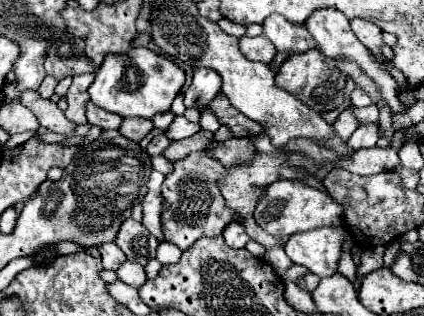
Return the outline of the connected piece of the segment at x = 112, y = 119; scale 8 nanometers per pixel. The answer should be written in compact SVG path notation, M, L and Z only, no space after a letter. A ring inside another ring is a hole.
M90 101L90 103L88 103L88 123L98 125L98 127L102 127L102 129L116 129L116 131L118 131L120 125L122 125L122 117L116 115L116 113L108 113L108 111L96 107L96 105Z

